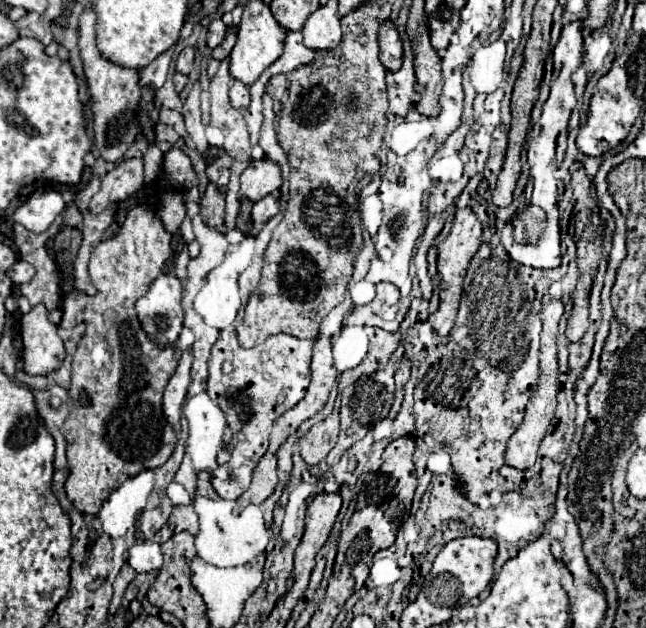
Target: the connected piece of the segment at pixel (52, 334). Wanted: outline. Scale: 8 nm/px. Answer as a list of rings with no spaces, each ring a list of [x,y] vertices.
[[[43,303],[21,317],[21,337],[25,373],[49,375],[59,369],[65,357],[65,347],[57,333],[57,325],[49,321],[49,311]]]

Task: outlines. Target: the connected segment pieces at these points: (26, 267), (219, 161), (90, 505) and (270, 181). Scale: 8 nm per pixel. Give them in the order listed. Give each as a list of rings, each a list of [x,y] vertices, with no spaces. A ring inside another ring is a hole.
[[[17,261],[7,273],[13,279],[13,283],[29,283],[35,277],[35,267],[27,261]]]
[[[221,153],[209,167],[207,167],[207,177],[211,183],[215,183],[217,187],[223,187],[229,183],[229,175],[231,175],[231,163],[233,159],[227,153]]]
[[[135,207],[127,213],[127,221],[121,225],[119,233],[109,241],[99,243],[91,255],[89,275],[97,287],[97,295],[93,297],[93,309],[87,317],[87,331],[73,355],[73,375],[69,387],[71,415],[63,425],[63,435],[67,439],[67,461],[71,469],[65,481],[65,493],[81,513],[97,515],[101,503],[127,477],[133,477],[143,469],[163,465],[175,449],[177,437],[163,417],[161,401],[163,391],[177,369],[181,349],[175,345],[157,347],[141,329],[135,313],[135,301],[143,297],[149,285],[161,275],[163,263],[171,253],[171,233],[165,231],[155,207]]]
[[[269,159],[251,163],[241,175],[239,195],[249,201],[259,201],[267,193],[273,193],[281,187],[281,167]]]

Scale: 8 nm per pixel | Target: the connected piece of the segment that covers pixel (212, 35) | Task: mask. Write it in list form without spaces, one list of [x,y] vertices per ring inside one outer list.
[[[217,17],[215,21],[209,23],[209,33],[207,33],[207,45],[209,49],[215,49],[227,35],[227,25],[223,23],[221,17]]]

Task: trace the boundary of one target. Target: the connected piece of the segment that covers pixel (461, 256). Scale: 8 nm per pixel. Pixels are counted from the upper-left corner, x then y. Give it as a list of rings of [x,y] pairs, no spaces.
[[[469,207],[459,209],[447,239],[437,247],[437,271],[441,277],[443,291],[441,291],[439,309],[433,315],[429,315],[427,321],[439,335],[449,335],[453,329],[453,321],[459,311],[459,301],[461,301],[461,293],[463,293],[463,277],[465,277],[467,265],[469,265],[471,257],[477,253],[479,245],[481,245],[481,223],[479,223],[477,215]]]

